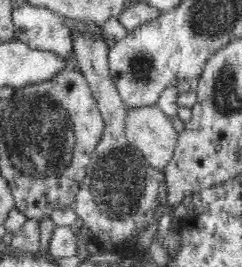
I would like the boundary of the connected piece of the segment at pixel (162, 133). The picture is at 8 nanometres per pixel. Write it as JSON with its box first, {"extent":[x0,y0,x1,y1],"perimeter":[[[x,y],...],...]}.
{"extent":[124,104,178,171],"perimeter":[[[156,104],[129,108],[124,123],[124,133],[128,142],[142,152],[142,155],[148,160],[150,166],[164,171],[168,161],[174,155],[178,137],[178,132],[172,126],[170,116],[166,116]]]}

